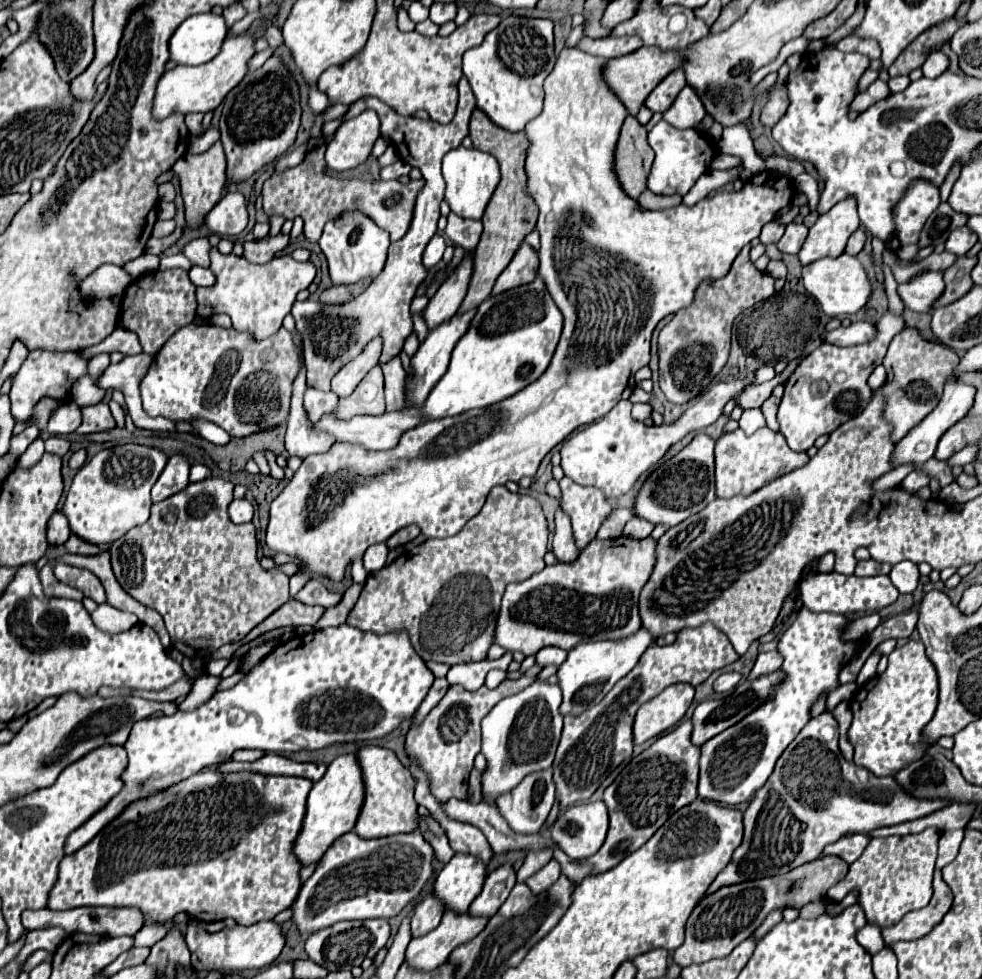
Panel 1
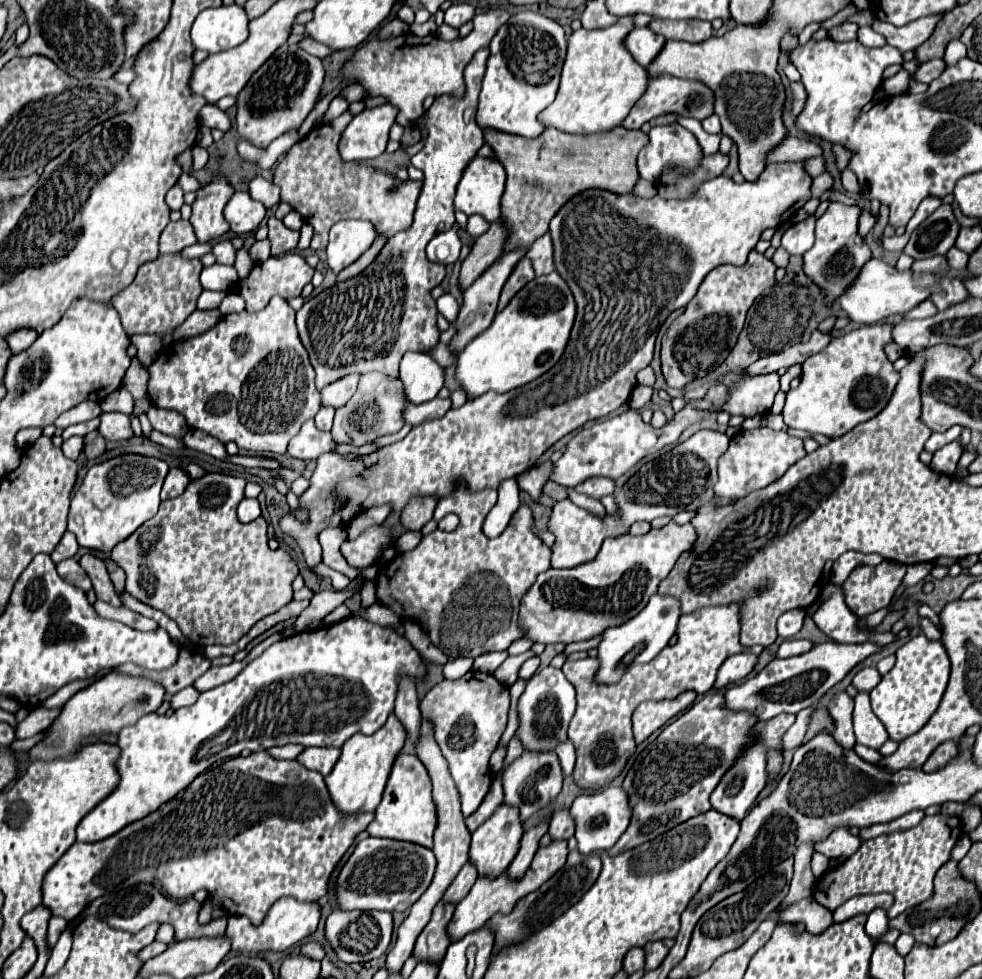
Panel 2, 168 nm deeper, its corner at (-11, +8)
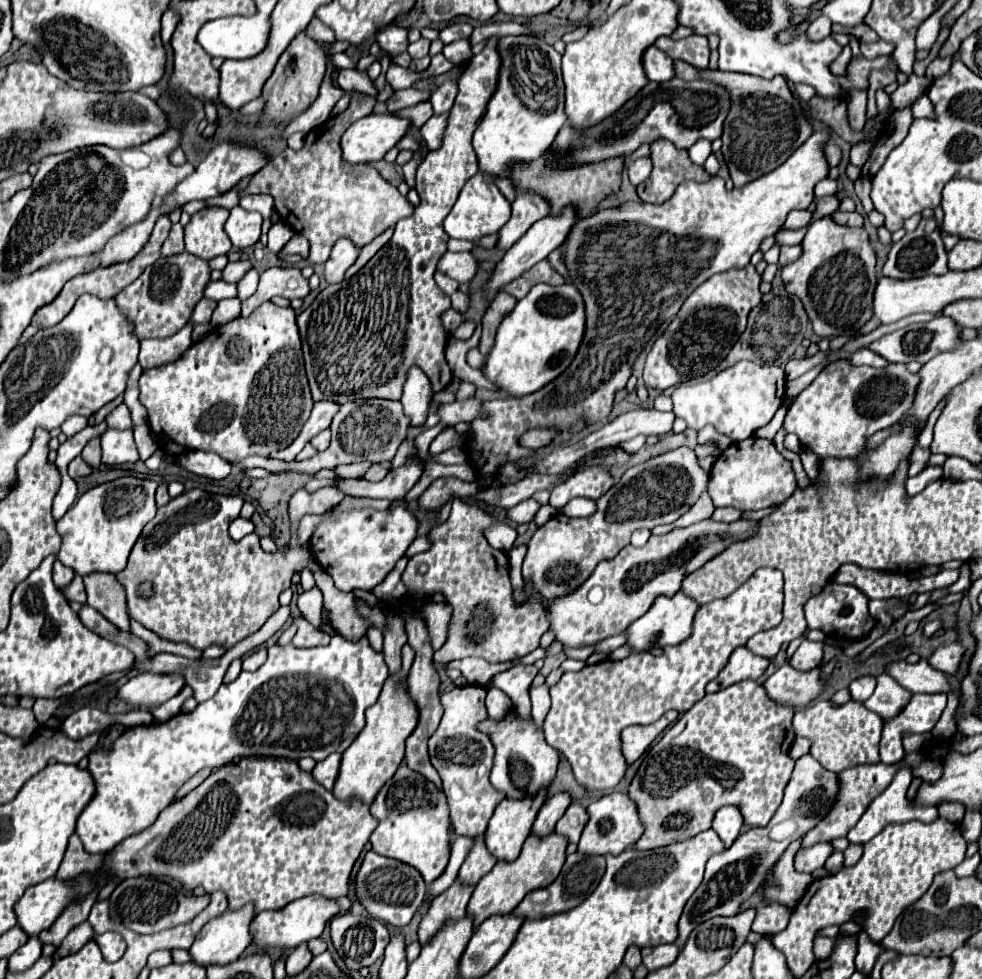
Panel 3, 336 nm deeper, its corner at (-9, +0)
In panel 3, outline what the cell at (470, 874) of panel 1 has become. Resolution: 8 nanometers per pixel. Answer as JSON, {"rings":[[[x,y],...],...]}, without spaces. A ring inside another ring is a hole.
{"rings":[[[547,787],[537,795],[537,797],[527,797],[525,801],[513,801],[509,797],[505,797],[491,821],[489,821],[489,827],[485,831],[485,843],[487,843],[487,849],[499,859],[507,859],[507,861],[513,861],[531,827],[533,827],[533,821],[541,809],[541,805],[545,803],[545,795],[547,795]]]}

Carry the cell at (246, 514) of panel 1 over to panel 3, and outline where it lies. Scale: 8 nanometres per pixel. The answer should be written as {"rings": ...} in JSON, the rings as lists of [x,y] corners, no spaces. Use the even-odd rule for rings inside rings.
{"rings":[[[237,517],[229,527],[229,537],[233,537],[233,541],[241,541],[249,533],[253,533],[253,523],[249,519]]]}

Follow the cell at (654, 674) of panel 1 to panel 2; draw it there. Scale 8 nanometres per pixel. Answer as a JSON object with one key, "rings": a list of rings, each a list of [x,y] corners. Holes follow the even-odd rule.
{"rings":[[[717,605],[681,615],[677,625],[677,643],[667,645],[651,663],[629,667],[623,679],[615,685],[597,685],[593,681],[599,665],[595,657],[567,661],[563,665],[563,673],[577,689],[577,711],[567,731],[577,751],[577,763],[573,771],[575,783],[581,789],[603,789],[623,771],[627,759],[637,749],[631,733],[631,715],[639,703],[647,699],[671,699],[689,689],[703,695],[713,687],[717,671],[727,657],[745,652],[759,655],[763,649],[761,645],[758,648],[746,648],[739,643],[737,605]]]}

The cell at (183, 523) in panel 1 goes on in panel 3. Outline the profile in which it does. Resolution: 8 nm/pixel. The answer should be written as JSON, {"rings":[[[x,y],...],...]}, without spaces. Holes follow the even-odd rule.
{"rings":[[[191,489],[157,509],[157,515],[145,525],[137,539],[127,567],[117,575],[127,591],[129,615],[135,621],[167,641],[185,641],[201,651],[209,645],[231,649],[235,643],[263,627],[263,623],[279,609],[279,593],[289,589],[291,577],[307,567],[309,551],[305,547],[293,549],[289,545],[275,553],[267,553],[261,549],[255,533],[239,543],[233,541],[227,529],[231,521],[237,519],[241,507],[241,497],[211,495],[201,489]]]}

